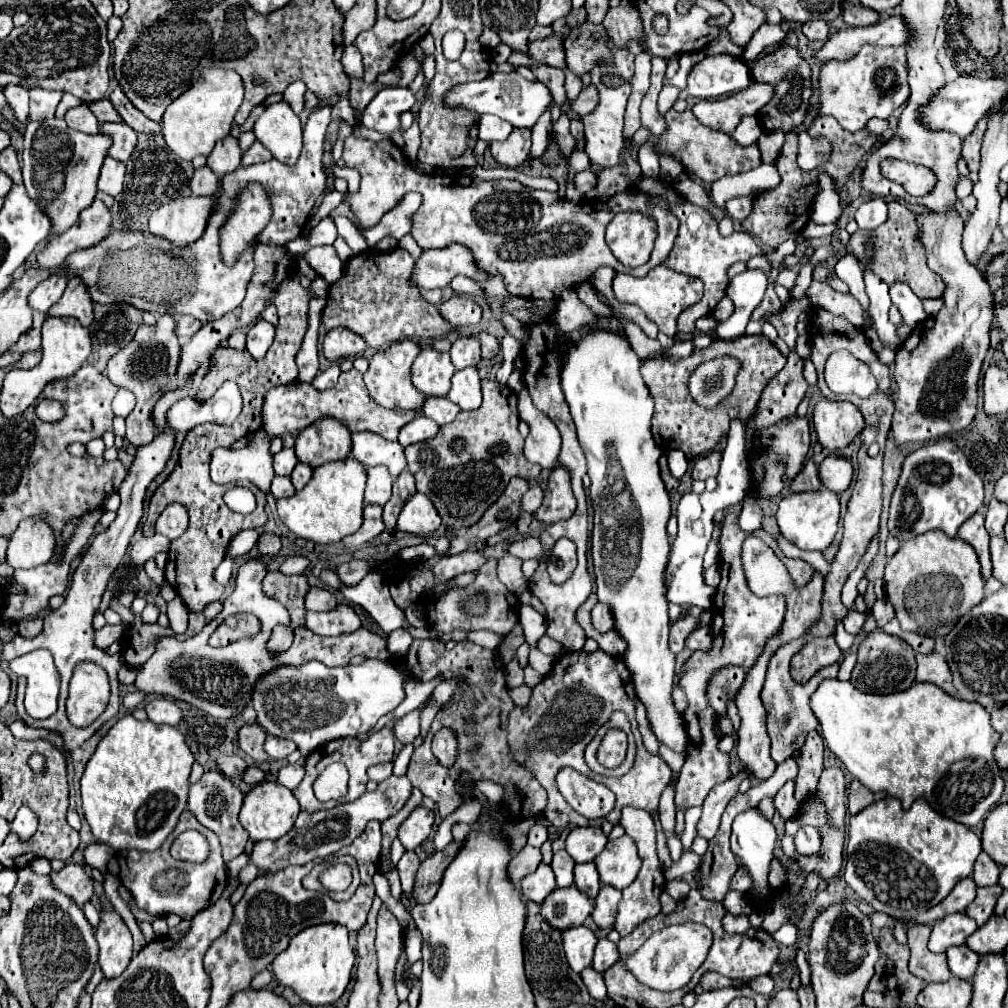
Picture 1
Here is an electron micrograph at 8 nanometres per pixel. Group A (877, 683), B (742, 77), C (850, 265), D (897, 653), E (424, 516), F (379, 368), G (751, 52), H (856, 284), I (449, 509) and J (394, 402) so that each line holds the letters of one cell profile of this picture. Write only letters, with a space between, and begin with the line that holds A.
A D
B
C H
E
F J
G
I

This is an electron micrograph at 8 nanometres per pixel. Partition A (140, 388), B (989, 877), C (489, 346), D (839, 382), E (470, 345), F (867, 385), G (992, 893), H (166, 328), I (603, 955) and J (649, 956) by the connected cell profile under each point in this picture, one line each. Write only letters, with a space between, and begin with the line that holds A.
A H
B
C
D F
E
G
I
J

